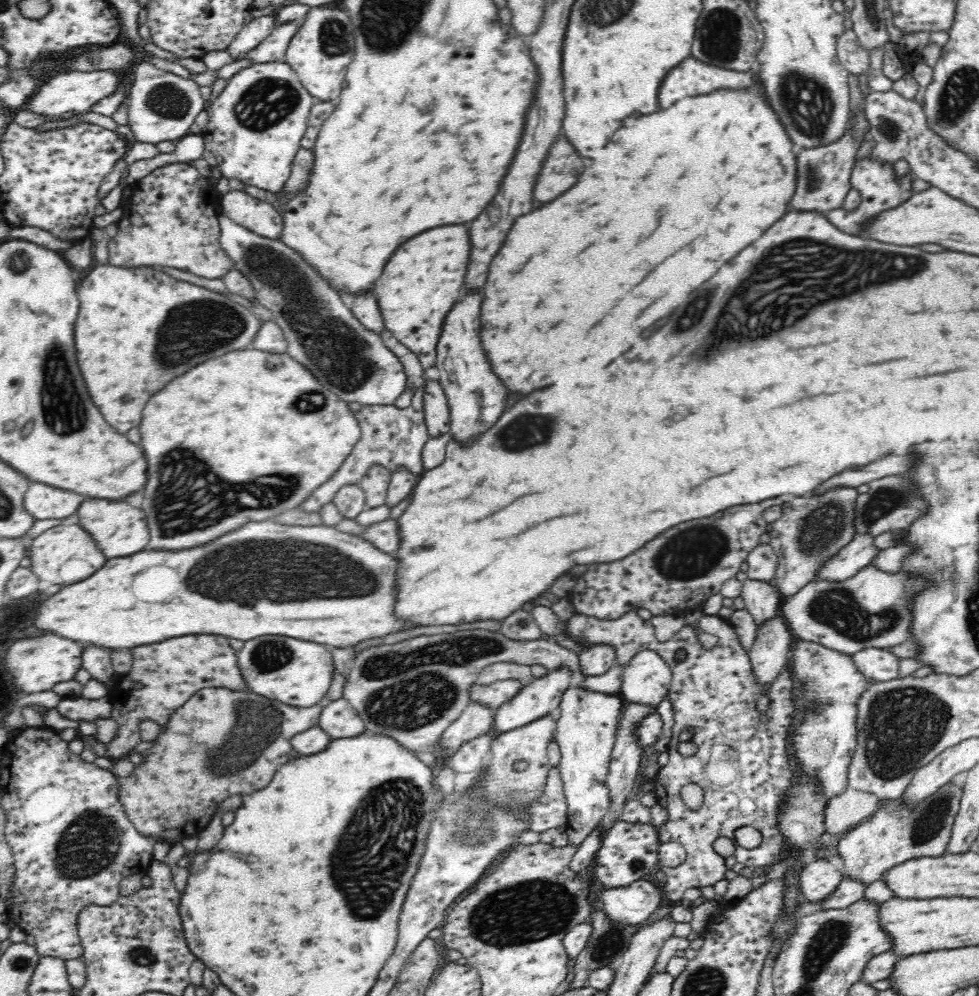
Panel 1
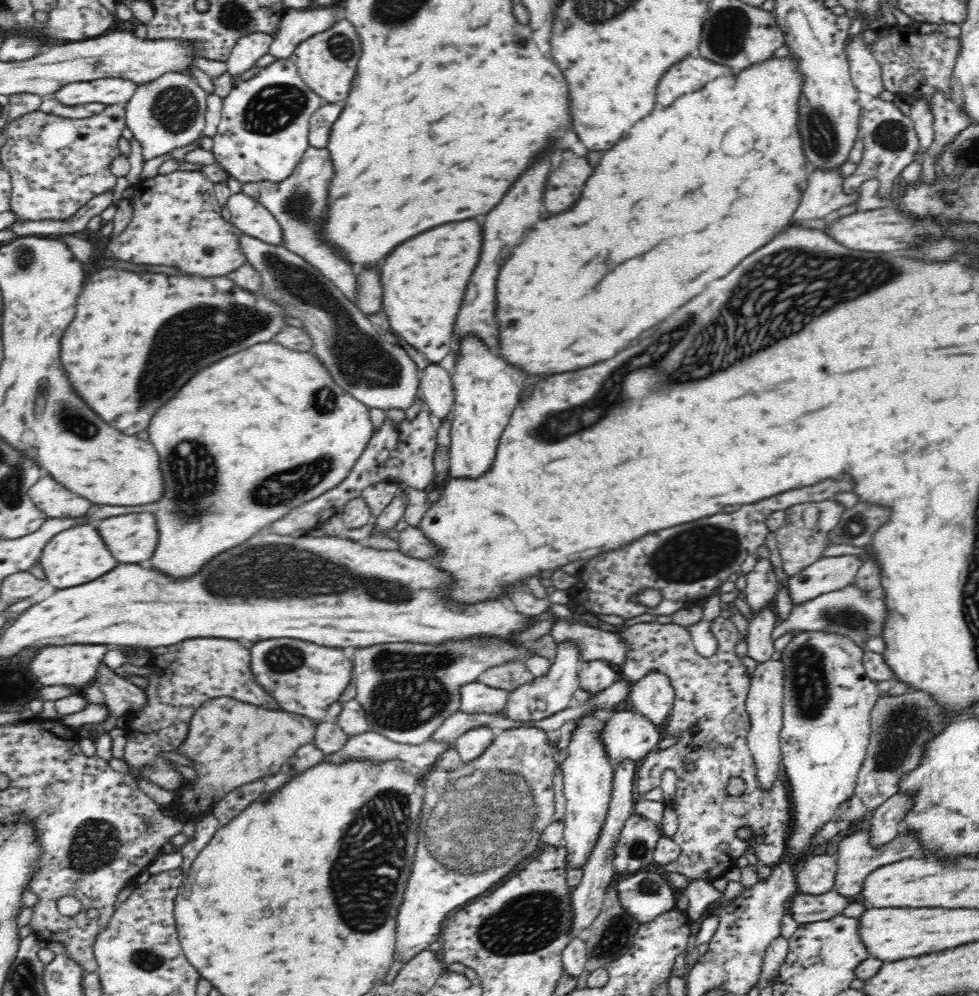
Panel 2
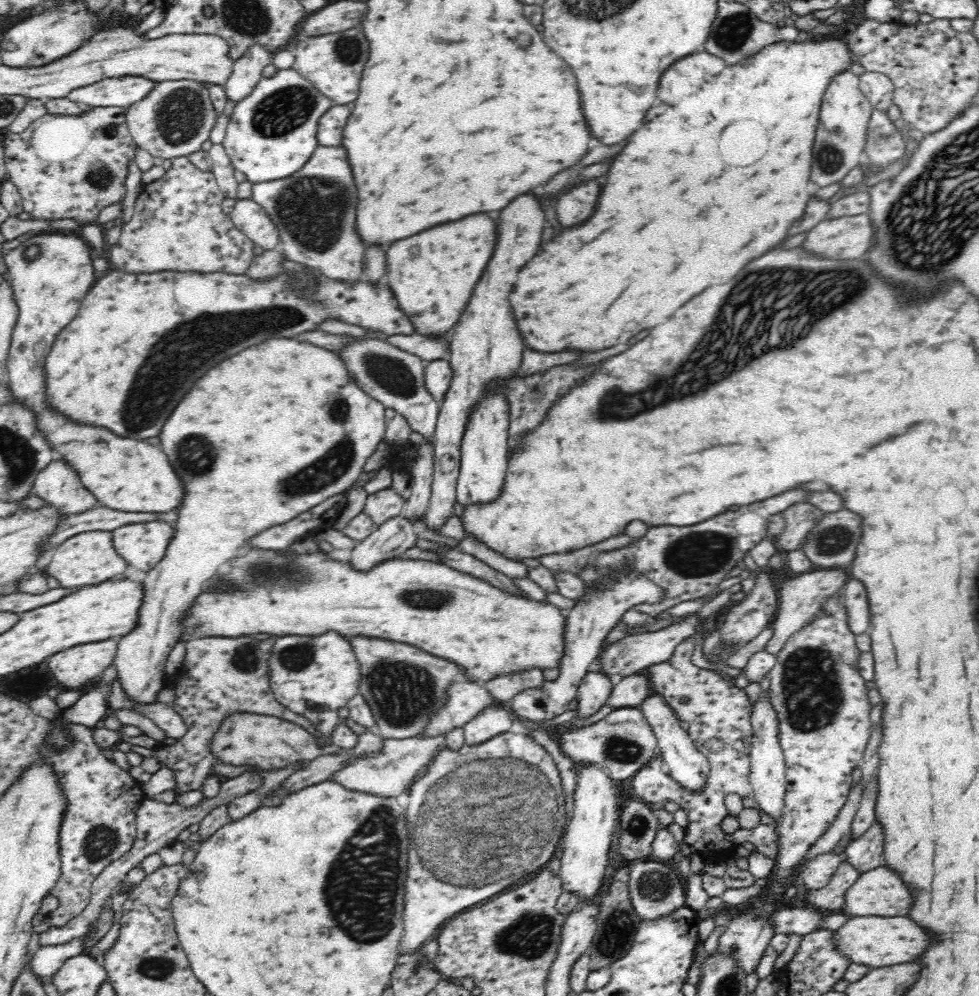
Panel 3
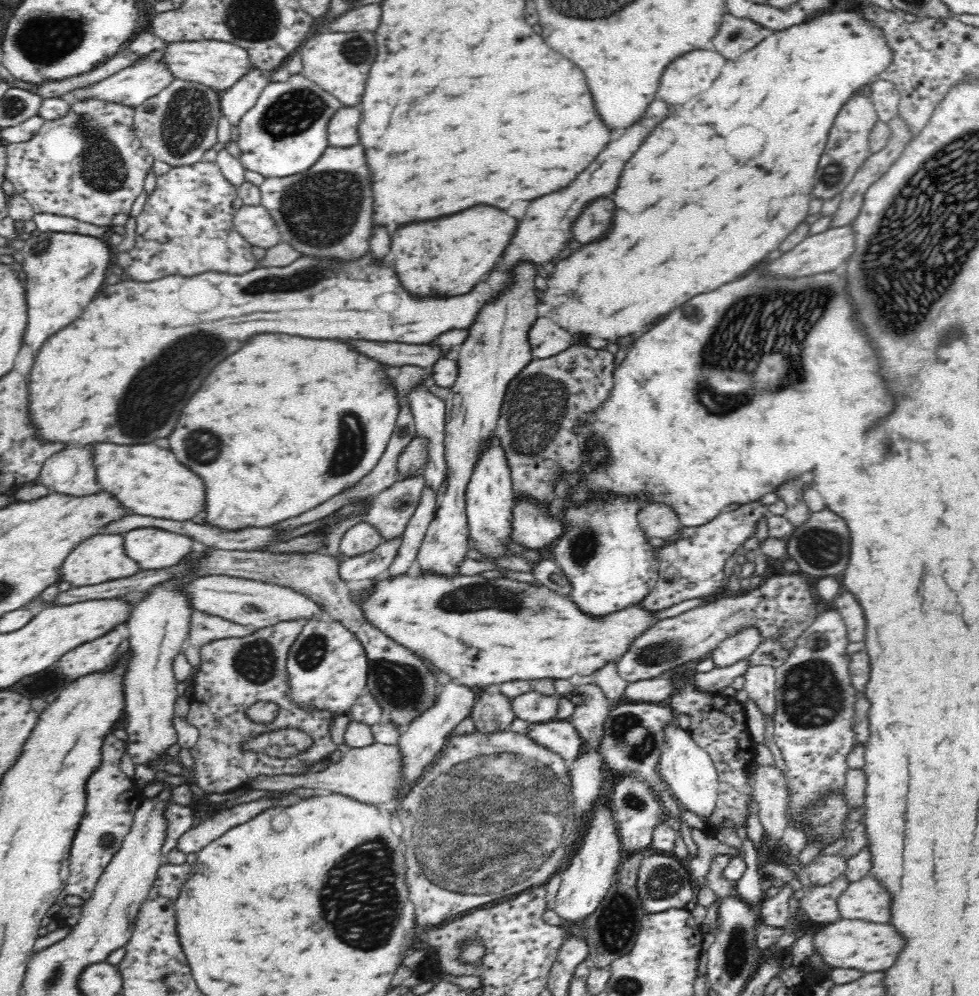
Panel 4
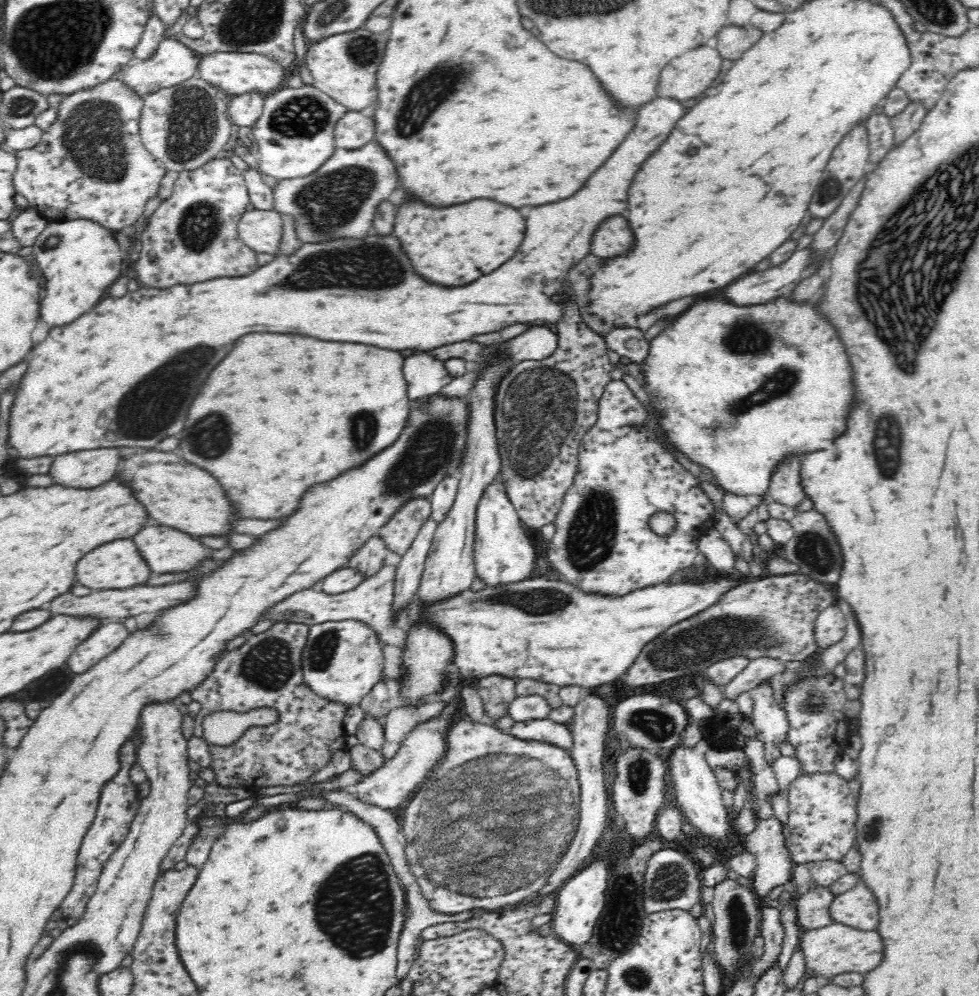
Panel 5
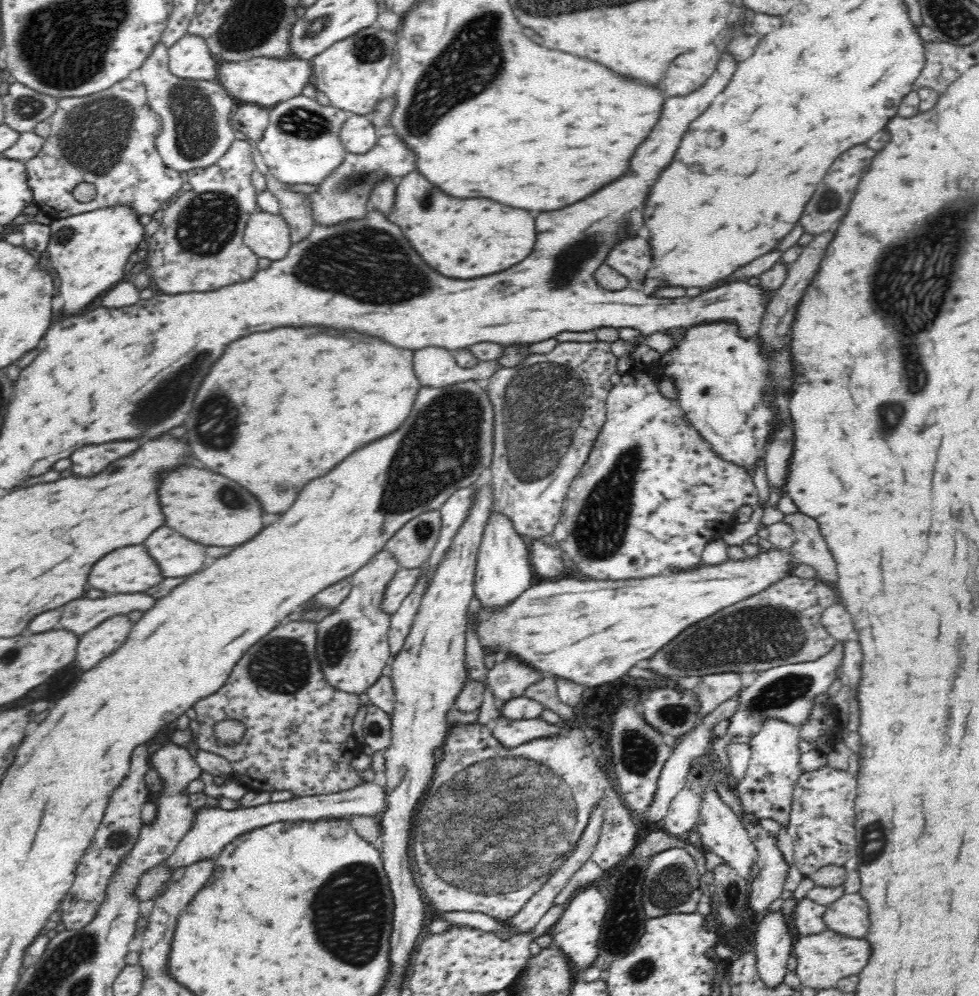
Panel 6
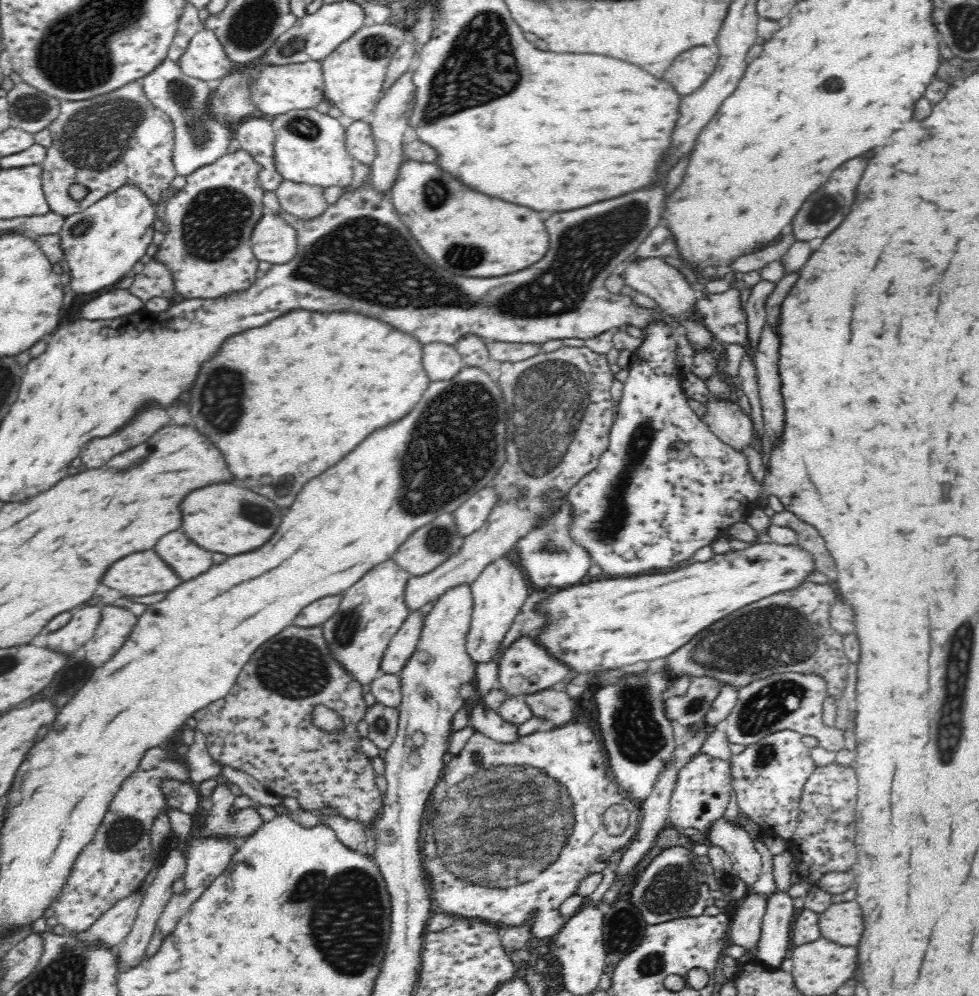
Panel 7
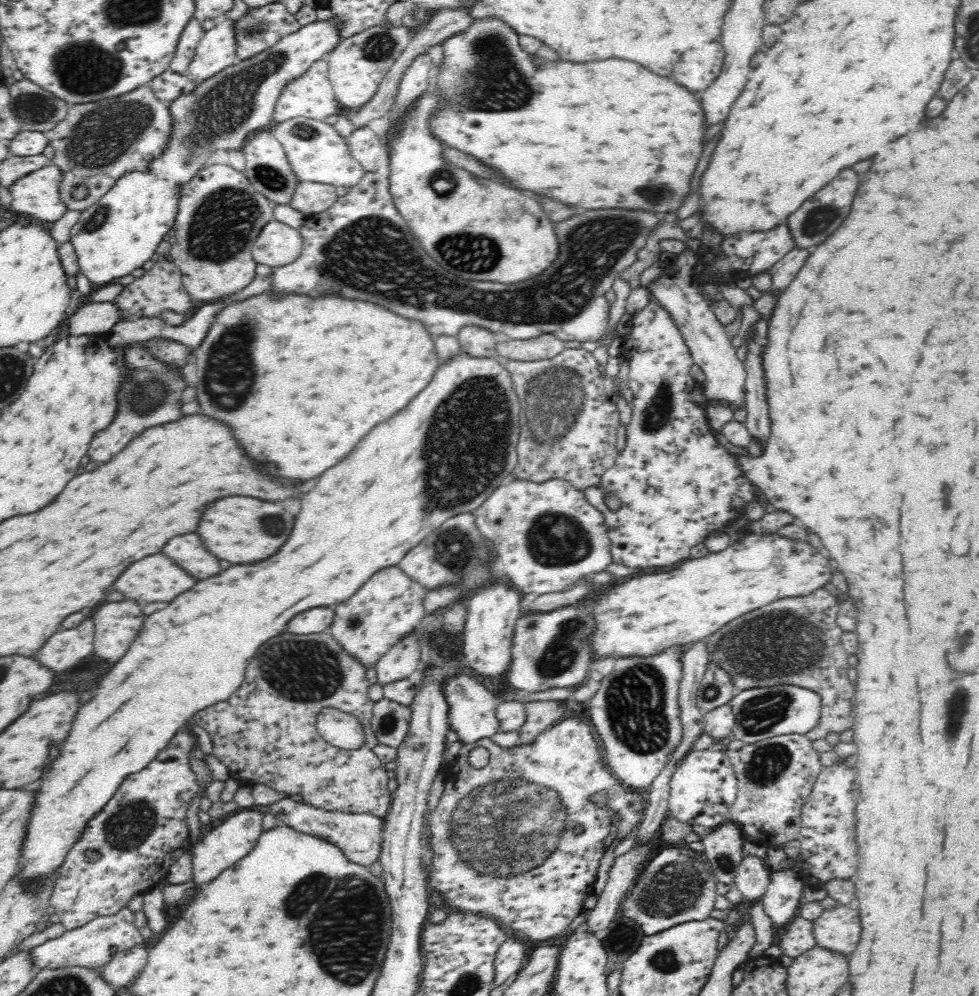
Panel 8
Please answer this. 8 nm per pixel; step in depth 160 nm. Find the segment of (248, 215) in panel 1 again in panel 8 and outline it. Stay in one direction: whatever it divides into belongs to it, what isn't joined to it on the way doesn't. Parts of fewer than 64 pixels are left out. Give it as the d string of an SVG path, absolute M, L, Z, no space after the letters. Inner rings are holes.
M274 219L261 228L252 244L251 253L258 264L275 269L296 260L302 252L303 244L298 229Z

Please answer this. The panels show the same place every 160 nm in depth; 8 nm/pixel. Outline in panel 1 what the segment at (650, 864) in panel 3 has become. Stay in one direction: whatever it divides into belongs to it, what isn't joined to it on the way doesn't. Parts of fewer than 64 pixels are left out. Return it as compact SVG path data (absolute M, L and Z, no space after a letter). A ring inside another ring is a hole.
M651 877L635 880L628 886L605 888L592 902L612 920L626 924L640 924L660 908L662 893Z

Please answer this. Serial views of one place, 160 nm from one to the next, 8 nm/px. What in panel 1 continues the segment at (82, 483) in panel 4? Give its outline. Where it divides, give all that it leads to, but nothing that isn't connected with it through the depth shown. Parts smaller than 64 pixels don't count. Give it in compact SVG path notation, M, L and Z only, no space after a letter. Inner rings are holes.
M34 481L26 491L23 505L37 520L48 520L72 516L85 500L75 492Z

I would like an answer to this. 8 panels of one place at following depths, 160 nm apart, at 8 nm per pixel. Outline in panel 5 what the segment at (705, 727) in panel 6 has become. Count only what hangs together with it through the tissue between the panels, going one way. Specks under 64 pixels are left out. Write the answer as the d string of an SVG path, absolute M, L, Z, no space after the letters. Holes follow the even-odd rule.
M770 657L749 660L746 668L739 672L726 686L722 687L723 698L735 701L743 692L750 692L766 678L779 674L787 666L786 662Z

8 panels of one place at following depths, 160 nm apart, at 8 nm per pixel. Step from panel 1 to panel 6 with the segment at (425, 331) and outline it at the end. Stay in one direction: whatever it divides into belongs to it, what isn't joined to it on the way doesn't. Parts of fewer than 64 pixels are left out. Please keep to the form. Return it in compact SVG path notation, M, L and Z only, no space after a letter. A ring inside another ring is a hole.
M416 170L398 180L393 208L396 208L396 224L404 230L406 238L412 242L412 246L418 250L424 262L428 262L444 276L458 276L466 280L472 276L478 278L502 272L518 264L526 256L530 256L536 244L534 218L530 216L530 212L524 212L520 208L508 208L504 204L496 204L494 200L482 200L482 198L456 200L454 196L448 196L436 186L432 186Z

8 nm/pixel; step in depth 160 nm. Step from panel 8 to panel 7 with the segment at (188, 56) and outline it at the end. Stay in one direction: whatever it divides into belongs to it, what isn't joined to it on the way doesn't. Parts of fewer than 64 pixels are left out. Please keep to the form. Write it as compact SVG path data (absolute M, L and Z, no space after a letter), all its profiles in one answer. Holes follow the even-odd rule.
M190 3L184 7L184 12L181 14L175 37L167 52L168 59L178 63L188 43L192 40L192 37L205 28L203 22L200 21L198 11L199 10Z

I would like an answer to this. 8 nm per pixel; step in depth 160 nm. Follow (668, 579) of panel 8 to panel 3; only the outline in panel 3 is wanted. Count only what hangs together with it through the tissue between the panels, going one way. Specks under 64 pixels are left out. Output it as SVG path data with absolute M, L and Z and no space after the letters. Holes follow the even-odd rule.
M252 549L246 556L231 559L232 569L228 575L223 576L223 580L228 585L234 585L232 594L214 593L208 587L196 597L194 604L189 608L185 618L185 631L183 636L194 635L199 637L224 636L236 638L236 636L248 636L256 632L266 632L274 636L286 636L290 634L299 634L300 636L318 636L328 630L339 632L342 636L351 639L358 635L369 636L370 638L384 638L399 643L410 644L424 652L430 653L436 657L452 661L460 667L460 679L470 682L486 682L500 675L510 673L521 673L528 669L538 668L540 670L558 669L564 654L565 638L564 631L567 623L567 616L562 615L562 609L545 600L534 600L523 594L515 592L502 592L502 589L486 583L485 580L476 578L467 572L460 572L444 563L434 563L426 560L413 560L404 558L395 558L378 563L369 571L358 571L352 569L350 563L341 564L340 562L326 557L324 553L308 553L307 555L294 556L294 554L284 553L275 550Z

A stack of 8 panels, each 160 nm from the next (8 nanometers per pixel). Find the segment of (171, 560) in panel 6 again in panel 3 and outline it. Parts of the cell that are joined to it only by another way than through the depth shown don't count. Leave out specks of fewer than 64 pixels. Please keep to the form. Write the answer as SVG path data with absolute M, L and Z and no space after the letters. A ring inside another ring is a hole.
M164 521L128 524L114 530L112 536L116 552L126 560L132 572L145 574L164 558L164 552L173 539L174 528Z

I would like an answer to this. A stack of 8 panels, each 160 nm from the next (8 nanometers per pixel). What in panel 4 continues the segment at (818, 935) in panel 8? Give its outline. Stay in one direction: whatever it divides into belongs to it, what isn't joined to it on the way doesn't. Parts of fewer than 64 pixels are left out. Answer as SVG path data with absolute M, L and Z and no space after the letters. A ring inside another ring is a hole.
M874 877L851 882L836 902L840 916L864 922L890 922L890 894Z

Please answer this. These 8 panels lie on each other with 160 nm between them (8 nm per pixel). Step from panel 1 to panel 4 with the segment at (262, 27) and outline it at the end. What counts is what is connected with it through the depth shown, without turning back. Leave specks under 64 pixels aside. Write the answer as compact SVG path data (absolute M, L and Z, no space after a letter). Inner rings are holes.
M252 69L231 89L220 93L221 114L232 126L238 126L240 119L256 106L260 93L268 86L269 81L268 73Z

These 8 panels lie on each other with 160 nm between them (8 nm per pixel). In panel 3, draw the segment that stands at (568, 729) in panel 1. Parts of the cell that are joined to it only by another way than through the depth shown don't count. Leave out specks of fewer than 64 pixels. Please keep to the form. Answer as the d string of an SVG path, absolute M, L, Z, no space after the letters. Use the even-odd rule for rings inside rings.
M590 763L577 766L577 785L571 803L571 813L566 826L563 846L562 868L559 879L563 892L577 896L579 903L592 901L602 892L606 869L611 864L610 847L616 840L621 814L620 795L614 792L614 782L600 766Z

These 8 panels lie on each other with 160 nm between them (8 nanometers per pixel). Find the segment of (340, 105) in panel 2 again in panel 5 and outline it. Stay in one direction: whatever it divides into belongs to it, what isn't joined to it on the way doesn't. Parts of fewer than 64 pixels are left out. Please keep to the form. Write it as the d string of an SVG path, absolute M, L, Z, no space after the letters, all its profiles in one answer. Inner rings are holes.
M346 111L336 123L333 135L337 147L362 148L375 138L375 119L365 116L362 111Z

